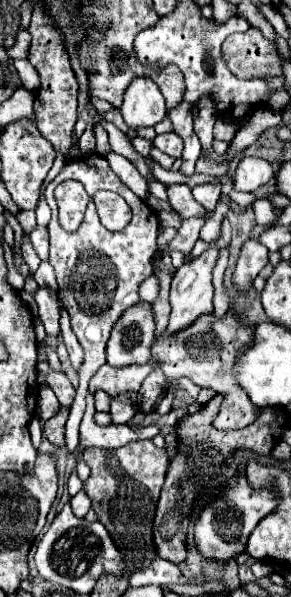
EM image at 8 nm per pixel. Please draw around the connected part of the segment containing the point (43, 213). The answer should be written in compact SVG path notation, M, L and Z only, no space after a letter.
M43 192L39 194L39 206L37 206L35 212L37 212L37 224L47 226L49 220L51 220L51 210L49 210L49 206L47 206L47 202L45 202L45 194L43 194Z

